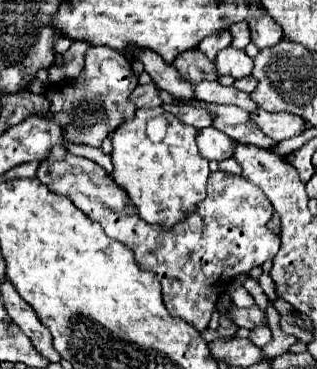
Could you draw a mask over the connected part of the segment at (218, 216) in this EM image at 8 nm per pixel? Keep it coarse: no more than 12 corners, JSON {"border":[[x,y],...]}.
{"border":[[61,146],[37,178],[157,274],[199,332],[215,286],[279,250],[273,206],[211,172],[173,232],[149,228],[99,164]]}

